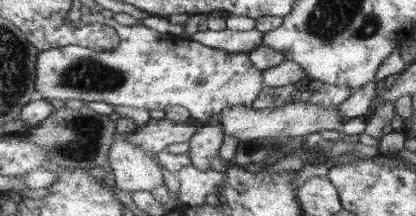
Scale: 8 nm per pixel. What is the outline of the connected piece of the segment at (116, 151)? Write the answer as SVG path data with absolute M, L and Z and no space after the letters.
M117 134L110 148L110 168L115 175L115 187L127 192L146 190L153 192L163 183L163 174L152 154Z

